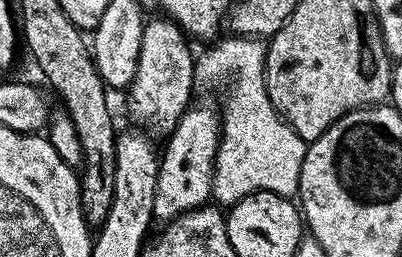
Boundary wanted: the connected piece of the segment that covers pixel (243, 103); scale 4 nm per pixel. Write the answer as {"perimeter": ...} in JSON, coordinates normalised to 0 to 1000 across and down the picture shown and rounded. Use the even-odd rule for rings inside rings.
{"perimeter":[[[570,144],[515,183],[522,191],[495,206],[480,237],[490,346],[562,350],[565,393],[547,436],[550,537],[527,693],[530,774],[575,802],[632,747],[729,767],[744,743],[764,549],[699,463],[672,397],[657,296],[664,167],[644,144]]]}

